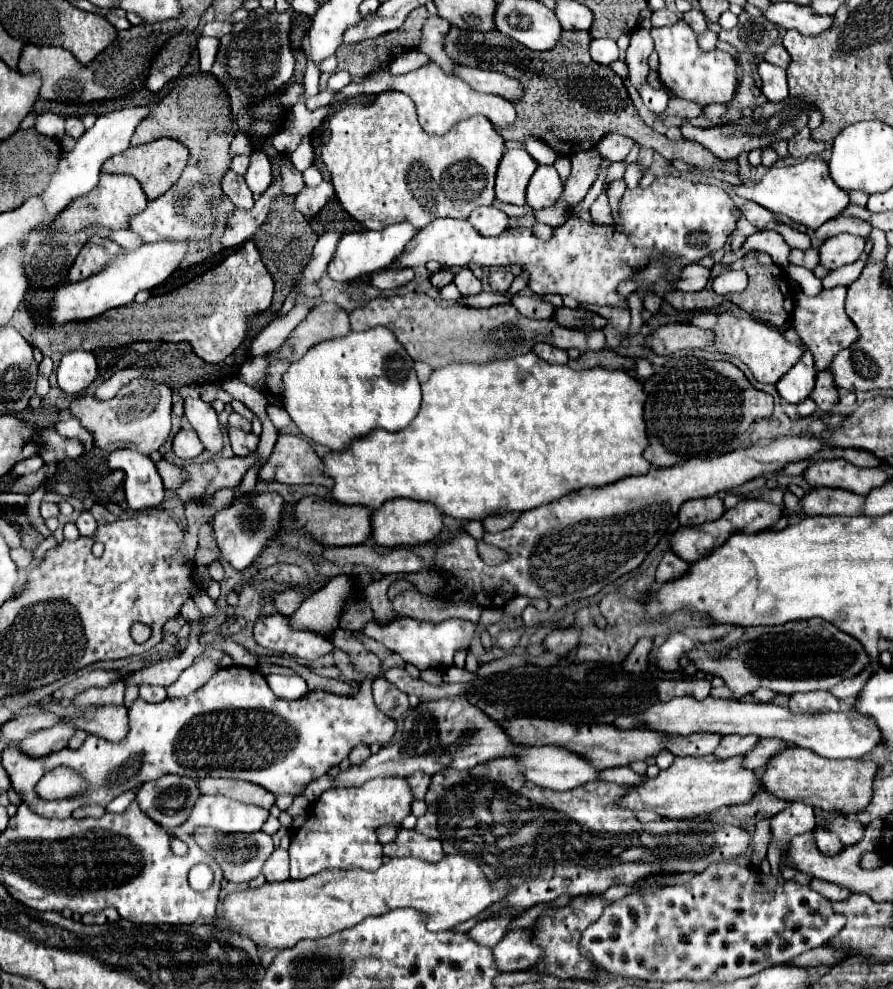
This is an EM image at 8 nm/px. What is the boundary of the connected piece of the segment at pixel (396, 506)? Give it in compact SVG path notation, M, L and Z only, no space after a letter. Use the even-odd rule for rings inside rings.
M396 498L384 502L378 510L372 512L372 538L376 544L386 548L398 548L398 546L418 546L424 542L430 542L434 536L442 530L442 514L436 510L436 506L428 502L416 502L406 498Z

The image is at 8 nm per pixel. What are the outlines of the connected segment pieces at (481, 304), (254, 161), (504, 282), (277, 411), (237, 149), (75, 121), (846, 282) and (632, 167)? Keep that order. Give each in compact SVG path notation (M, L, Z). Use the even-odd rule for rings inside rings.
M482 291L475 296L461 295L461 298L467 306L475 308L489 308L495 304L511 304L511 300L506 296L485 291Z
M254 150L250 154L250 166L248 166L248 172L246 172L246 184L252 192L258 192L262 194L270 182L272 182L272 168L270 168L270 160L264 152L258 152Z
M494 270L490 276L488 276L488 282L494 290L500 290L500 292L506 292L510 288L514 280L514 274L510 270Z
M268 406L268 416L270 416L270 420L274 422L274 426L278 430L284 430L284 428L288 428L292 424L292 420L290 420L290 416L288 416L288 412L284 408Z
M238 132L230 144L230 154L236 156L236 154L250 154L250 140L244 132Z
M68 116L66 118L66 134L68 136L72 136L72 138L80 138L82 134L84 134L84 124L82 124L82 118L78 118L78 116Z
M866 240L866 248L864 248L862 256L860 256L856 262L848 264L848 266L842 266L842 268L838 268L838 270L834 270L834 272L830 272L830 274L822 280L822 286L824 286L824 288L850 286L850 284L860 276L864 264L866 264L866 260L868 260L870 250L872 250L872 240Z
M637 162L629 164L623 177L627 188L634 189L638 187L639 181L646 172L647 169L642 168Z

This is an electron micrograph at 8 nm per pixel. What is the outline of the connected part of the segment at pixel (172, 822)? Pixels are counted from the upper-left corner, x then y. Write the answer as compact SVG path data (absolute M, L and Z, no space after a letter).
M168 774L160 780L144 784L136 794L136 802L142 812L160 826L176 828L188 818L188 810L192 810L198 796L200 792L196 788L196 780Z

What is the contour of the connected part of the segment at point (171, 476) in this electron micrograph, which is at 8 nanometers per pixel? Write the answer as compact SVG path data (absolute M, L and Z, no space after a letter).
M158 462L156 464L162 480L164 480L164 486L166 490L178 490L184 482L186 482L186 474L184 474L184 468L180 470L180 466L176 464L170 464L170 462Z

